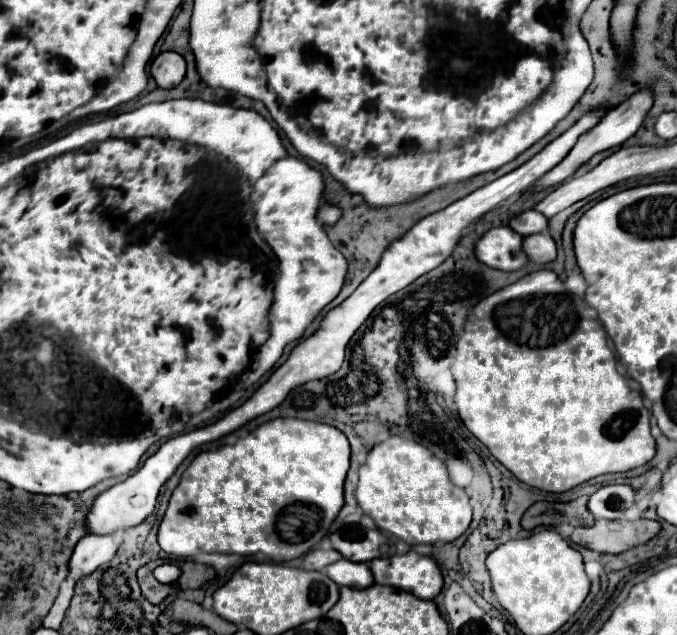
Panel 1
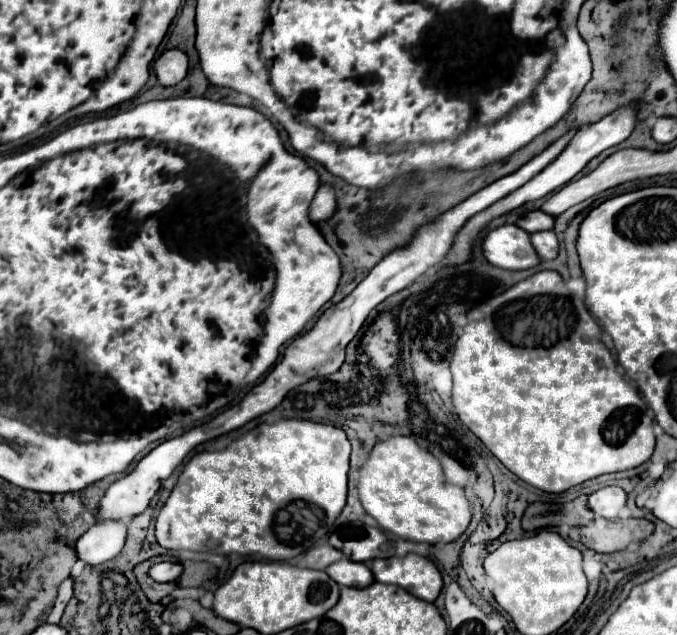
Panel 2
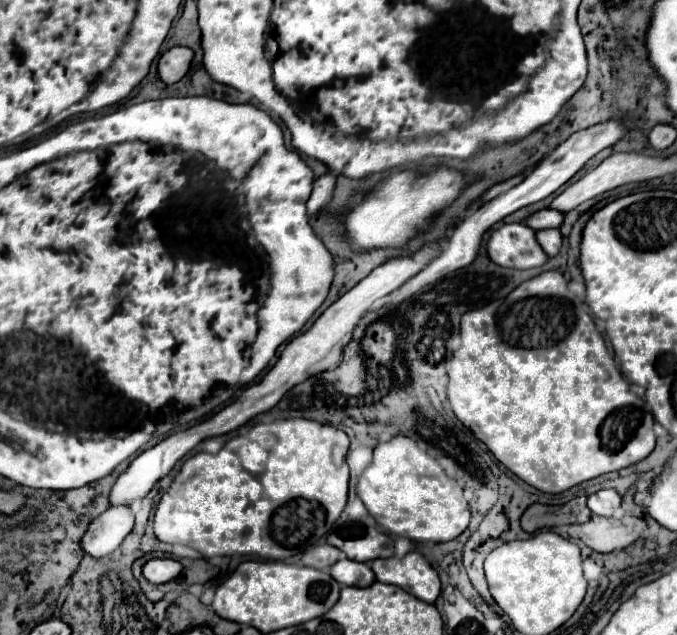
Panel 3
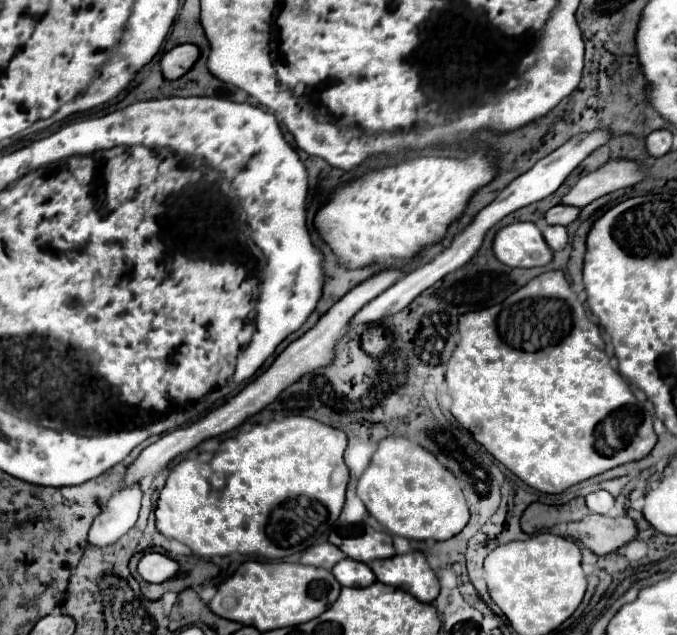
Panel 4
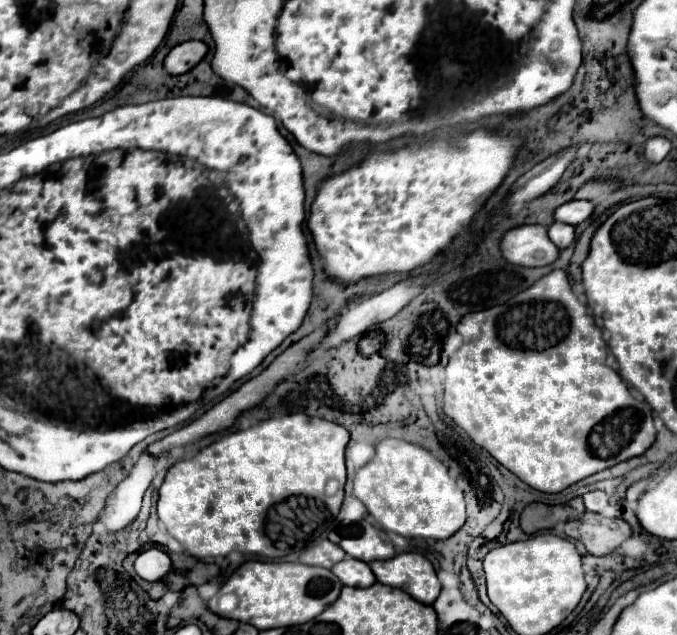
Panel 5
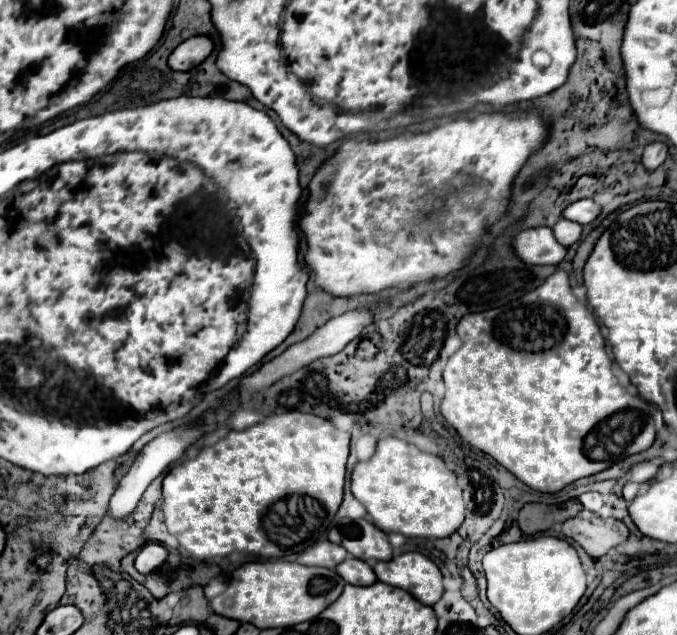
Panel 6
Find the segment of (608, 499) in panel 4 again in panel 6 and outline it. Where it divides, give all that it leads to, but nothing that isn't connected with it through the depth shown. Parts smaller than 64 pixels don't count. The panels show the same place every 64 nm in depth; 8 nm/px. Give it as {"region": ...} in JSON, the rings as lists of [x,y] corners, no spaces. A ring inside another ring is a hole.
{"region":[[[586,492],[580,496],[580,502],[584,504],[586,510],[592,510],[592,512],[598,512],[602,508],[602,496],[598,492]]]}

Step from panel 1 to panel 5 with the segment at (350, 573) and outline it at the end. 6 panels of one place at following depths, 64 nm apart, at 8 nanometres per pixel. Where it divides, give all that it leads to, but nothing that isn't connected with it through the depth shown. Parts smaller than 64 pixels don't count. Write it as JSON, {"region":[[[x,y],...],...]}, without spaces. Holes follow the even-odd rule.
{"region":[[[344,558],[342,562],[338,562],[332,568],[332,572],[346,586],[372,586],[376,582],[370,566],[362,560],[354,560],[354,558]]]}

